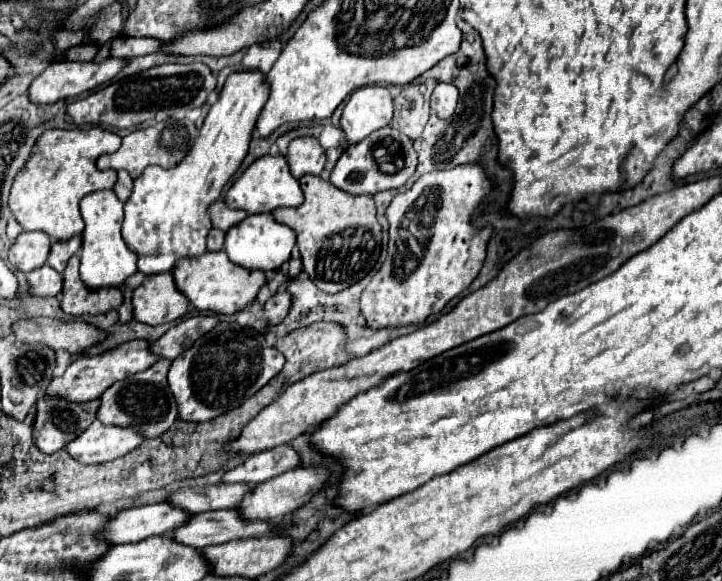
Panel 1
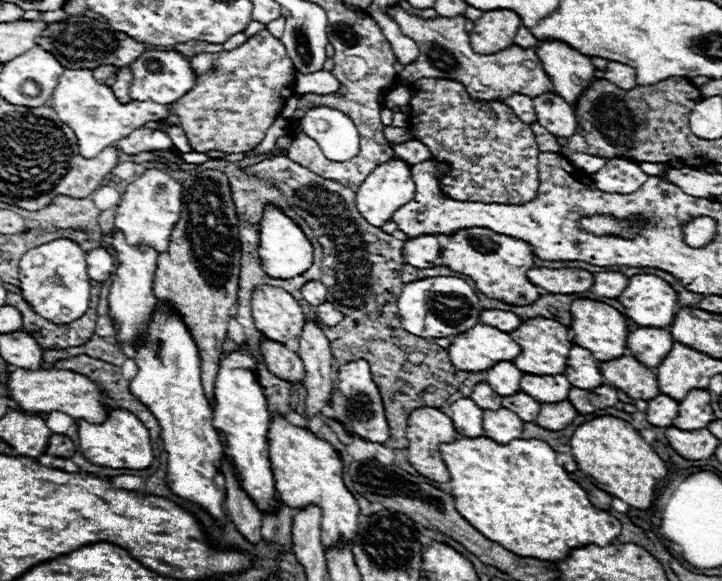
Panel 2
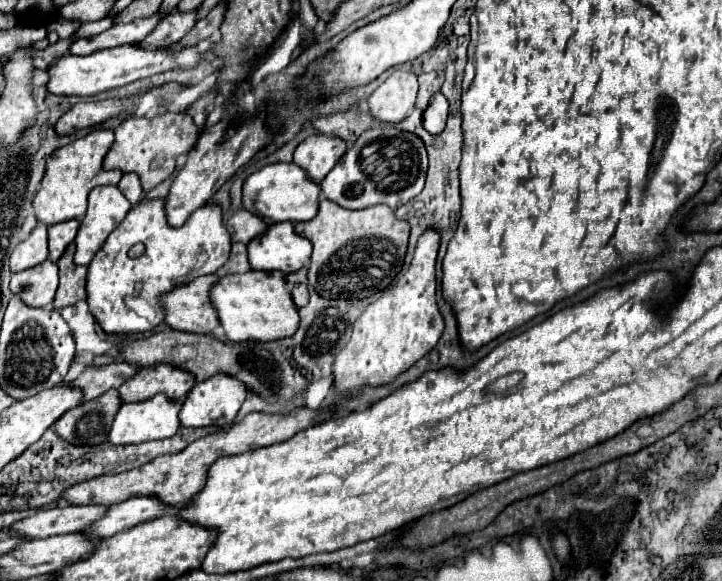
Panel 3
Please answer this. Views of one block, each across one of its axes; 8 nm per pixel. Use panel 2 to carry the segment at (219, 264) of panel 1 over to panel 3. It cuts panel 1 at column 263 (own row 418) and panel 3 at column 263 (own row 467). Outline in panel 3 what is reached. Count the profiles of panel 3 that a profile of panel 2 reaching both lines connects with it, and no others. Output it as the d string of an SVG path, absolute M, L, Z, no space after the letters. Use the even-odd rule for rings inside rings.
M256 272L222 276L210 290L210 300L220 324L232 342L272 342L292 336L298 330L298 312L286 290L282 272Z

